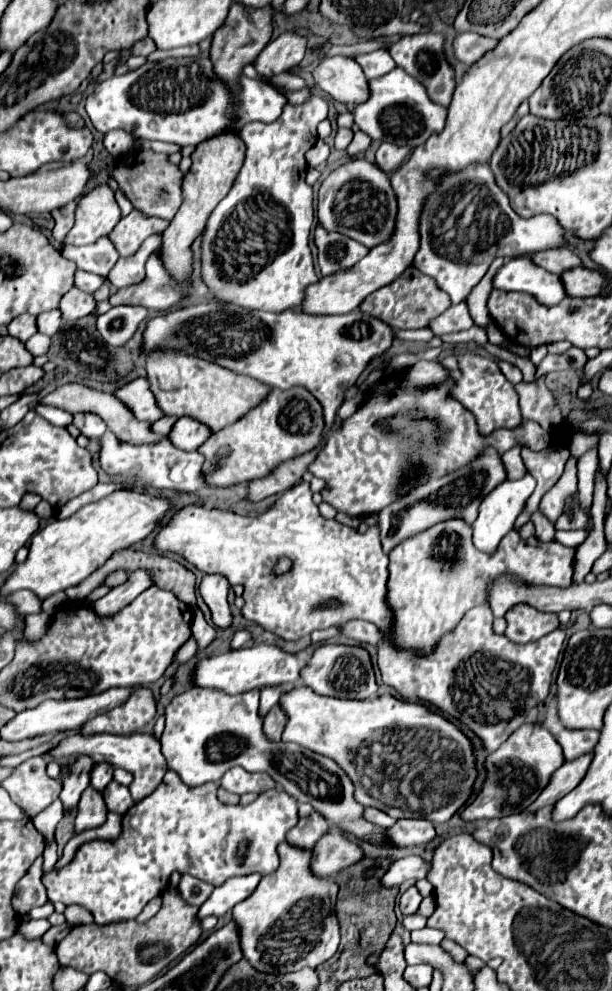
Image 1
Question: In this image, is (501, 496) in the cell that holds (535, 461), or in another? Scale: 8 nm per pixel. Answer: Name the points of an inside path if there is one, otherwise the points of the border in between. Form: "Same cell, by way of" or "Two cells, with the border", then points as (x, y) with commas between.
Two cells, with the border (514, 529), (519, 514), (523, 511), (526, 501), (536, 488), (536, 480), (528, 473)

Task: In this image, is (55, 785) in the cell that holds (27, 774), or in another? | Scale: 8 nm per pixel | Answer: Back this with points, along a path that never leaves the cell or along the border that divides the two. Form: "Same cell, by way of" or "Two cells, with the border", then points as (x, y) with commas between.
Same cell, by way of (40, 782)

